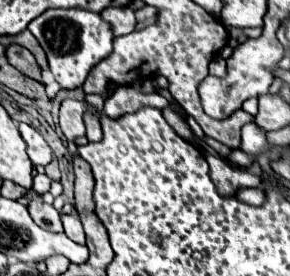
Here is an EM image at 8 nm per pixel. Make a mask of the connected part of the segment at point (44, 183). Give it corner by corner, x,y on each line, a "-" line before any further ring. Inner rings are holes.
36,174
36,176
34,176
32,190
38,192
38,194
46,194
46,192
50,190
50,184
52,184
52,180
50,180
46,174

